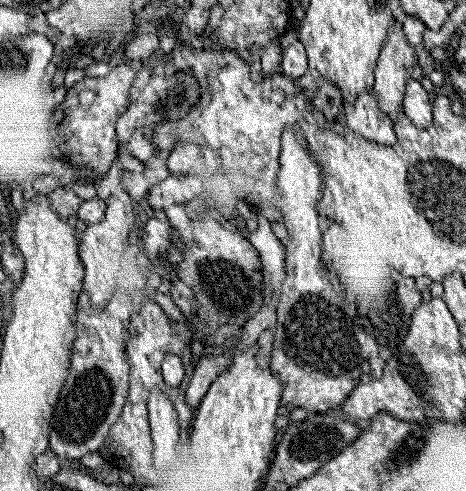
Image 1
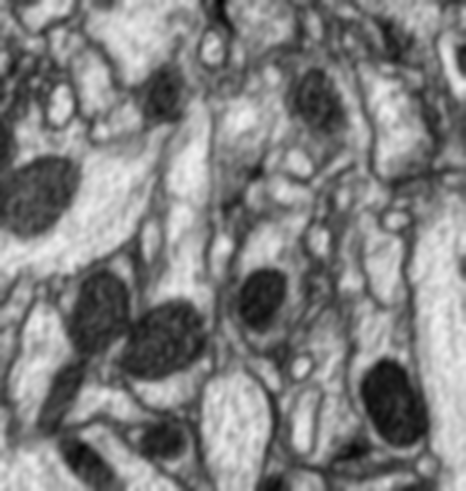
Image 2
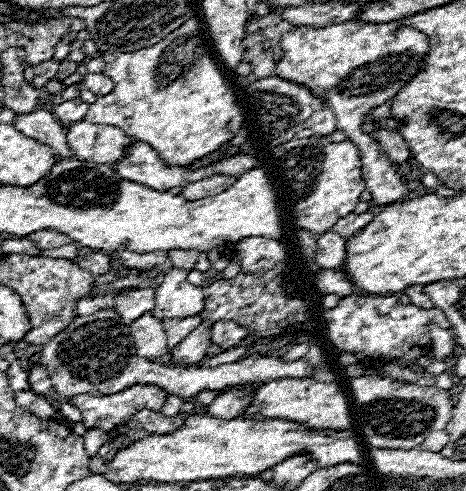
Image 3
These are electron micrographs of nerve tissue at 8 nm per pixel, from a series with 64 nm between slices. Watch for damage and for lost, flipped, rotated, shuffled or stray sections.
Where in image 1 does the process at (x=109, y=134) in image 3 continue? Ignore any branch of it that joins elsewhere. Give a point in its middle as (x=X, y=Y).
(x=393, y=69)

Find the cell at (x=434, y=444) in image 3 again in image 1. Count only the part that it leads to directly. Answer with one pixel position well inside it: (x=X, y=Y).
(x=46, y=467)

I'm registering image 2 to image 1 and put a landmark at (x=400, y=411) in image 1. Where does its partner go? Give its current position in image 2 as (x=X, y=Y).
(x=84, y=415)

